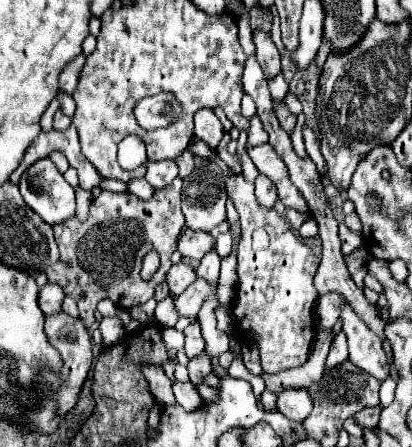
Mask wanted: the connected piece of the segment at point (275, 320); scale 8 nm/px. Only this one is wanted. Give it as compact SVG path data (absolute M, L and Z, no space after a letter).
M194 137L190 151L204 161L214 161L224 171L224 183L228 197L240 215L240 245L238 245L238 289L234 301L234 317L240 335L260 349L262 369L266 373L278 373L282 369L300 367L306 363L312 341L316 335L314 303L316 291L312 279L316 275L320 259L304 245L290 229L286 219L274 209L260 207L254 197L254 183L248 183L242 175L236 175L202 139Z

